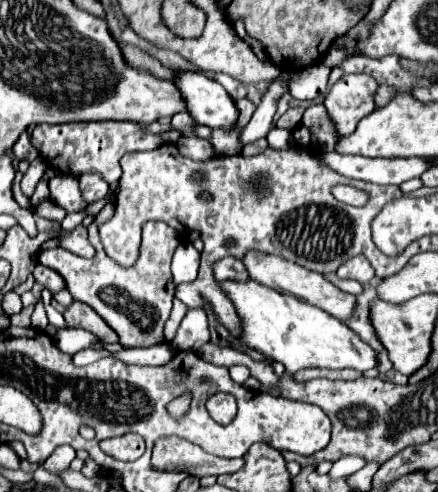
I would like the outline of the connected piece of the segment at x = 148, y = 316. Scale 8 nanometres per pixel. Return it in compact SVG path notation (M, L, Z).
M109 202L88 226L89 242L96 248L94 258L80 258L64 248L50 248L38 254L38 264L56 270L70 290L74 300L88 304L104 322L118 334L124 348L150 348L164 342L164 324L172 310L174 286L170 290L172 254L180 244L180 234L164 222L146 222L142 228L142 246L138 260L126 268L114 262L106 252L97 234L99 225L114 214L114 204Z

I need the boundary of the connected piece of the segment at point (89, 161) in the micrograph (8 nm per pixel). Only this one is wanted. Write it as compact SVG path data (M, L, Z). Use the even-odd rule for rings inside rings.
M106 120L106 122L72 122L72 124L38 124L32 132L32 144L34 148L46 158L48 166L56 168L64 174L80 176L80 172L98 172L104 176L108 184L118 182L122 176L120 170L120 158L128 152L144 152L154 150L162 144L158 134L148 134L146 124L136 122L118 122L118 120Z

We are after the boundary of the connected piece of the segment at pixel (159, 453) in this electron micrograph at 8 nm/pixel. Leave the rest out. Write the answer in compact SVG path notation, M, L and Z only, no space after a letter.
M162 436L154 442L152 450L152 466L158 470L170 472L186 472L188 476L218 476L226 472L236 472L244 466L242 458L226 460L216 458L212 454L204 454L202 448L180 436Z

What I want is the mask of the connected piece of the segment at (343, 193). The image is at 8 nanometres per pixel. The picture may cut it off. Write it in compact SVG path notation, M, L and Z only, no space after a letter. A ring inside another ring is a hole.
M334 186L332 190L332 196L338 200L338 202L344 202L344 204L350 204L350 206L364 206L366 200L368 200L368 194L362 192L362 190L356 190L352 186Z

